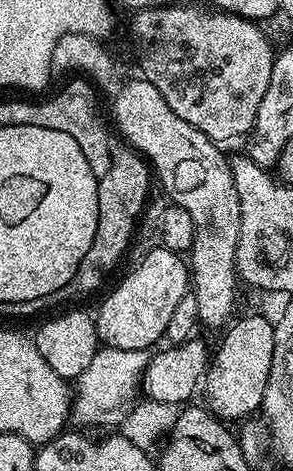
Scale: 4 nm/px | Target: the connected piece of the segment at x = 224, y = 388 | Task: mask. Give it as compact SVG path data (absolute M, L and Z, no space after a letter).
M249 314L246 318L239 318L224 331L225 339L222 340L217 354L215 350L212 355L203 379L206 398L204 401L208 409L222 420L230 420L229 418L245 420L261 410L275 356L274 323L268 322L261 314Z

